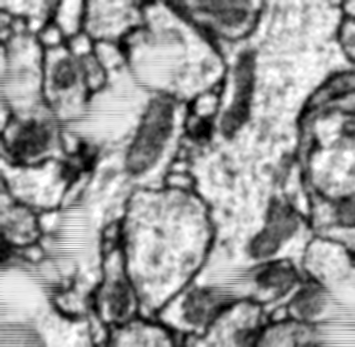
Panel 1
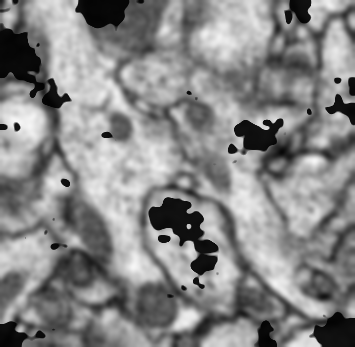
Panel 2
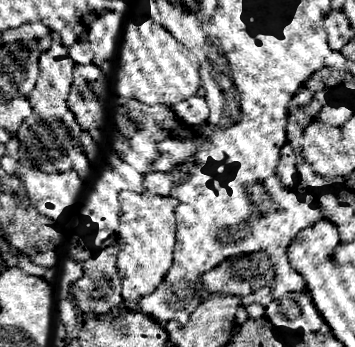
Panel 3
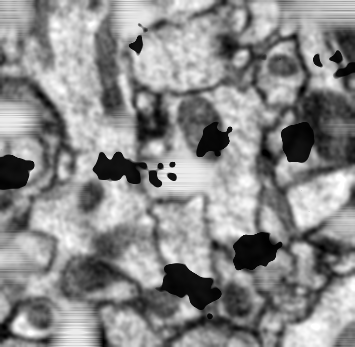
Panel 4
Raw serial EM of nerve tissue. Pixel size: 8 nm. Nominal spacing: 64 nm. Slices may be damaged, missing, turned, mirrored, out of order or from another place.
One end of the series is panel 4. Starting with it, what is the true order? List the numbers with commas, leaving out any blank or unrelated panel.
4, 3, 1, 2

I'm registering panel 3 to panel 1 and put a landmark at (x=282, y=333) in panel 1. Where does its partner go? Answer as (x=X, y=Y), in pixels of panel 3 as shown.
(x=261, y=334)

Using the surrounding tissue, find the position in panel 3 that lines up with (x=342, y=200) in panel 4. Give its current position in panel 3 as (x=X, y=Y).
(x=36, y=200)

